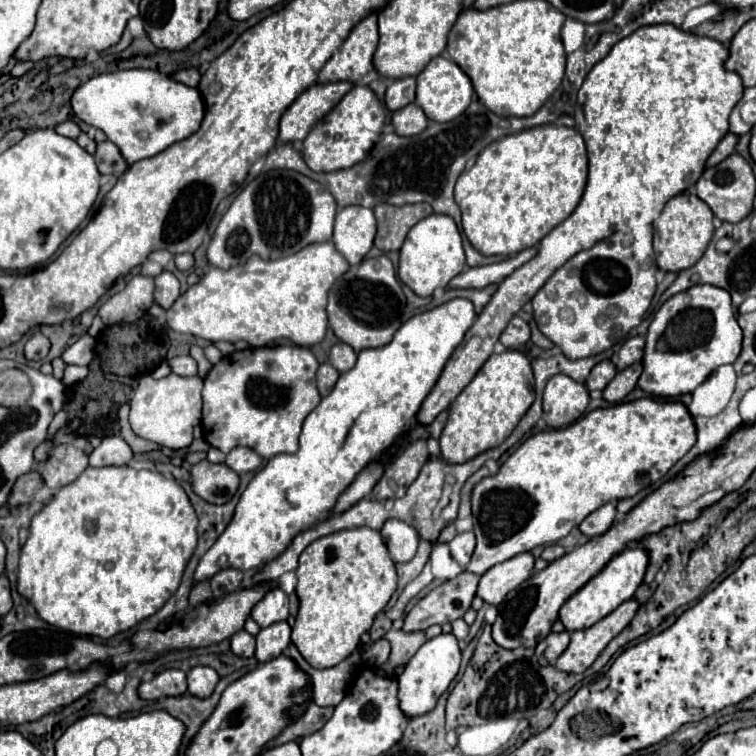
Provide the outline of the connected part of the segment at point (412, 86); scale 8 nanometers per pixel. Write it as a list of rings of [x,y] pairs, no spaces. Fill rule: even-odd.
[[[412,76],[406,78],[398,78],[394,82],[388,84],[386,90],[386,106],[388,110],[400,110],[406,104],[414,102],[414,92],[416,92],[416,80]]]

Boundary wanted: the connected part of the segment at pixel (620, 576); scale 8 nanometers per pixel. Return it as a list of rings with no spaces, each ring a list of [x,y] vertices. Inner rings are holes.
[[[624,548],[620,554],[612,556],[610,562],[594,578],[590,578],[578,592],[574,592],[562,604],[558,616],[560,616],[560,622],[564,624],[564,628],[568,632],[590,628],[592,624],[596,624],[598,620],[608,616],[612,610],[616,610],[622,602],[630,600],[644,578],[646,566],[648,566],[648,554],[644,548]]]

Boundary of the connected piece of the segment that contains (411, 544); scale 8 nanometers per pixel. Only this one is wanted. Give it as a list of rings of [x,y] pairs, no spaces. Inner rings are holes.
[[[388,518],[384,522],[380,534],[382,534],[382,538],[388,546],[390,558],[394,562],[408,562],[410,558],[414,558],[420,536],[410,524],[406,524],[402,520],[396,520],[396,518]]]

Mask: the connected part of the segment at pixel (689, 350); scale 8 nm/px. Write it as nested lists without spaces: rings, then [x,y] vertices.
[[[696,284],[690,290],[680,292],[672,296],[670,300],[666,300],[662,308],[656,312],[646,332],[646,348],[644,348],[644,358],[642,358],[644,372],[638,380],[638,386],[644,392],[652,396],[660,396],[660,398],[676,398],[682,394],[690,394],[718,366],[732,364],[740,354],[740,346],[742,346],[742,330],[736,322],[736,308],[730,302],[730,294],[726,294],[726,290],[716,288],[716,286]]]

